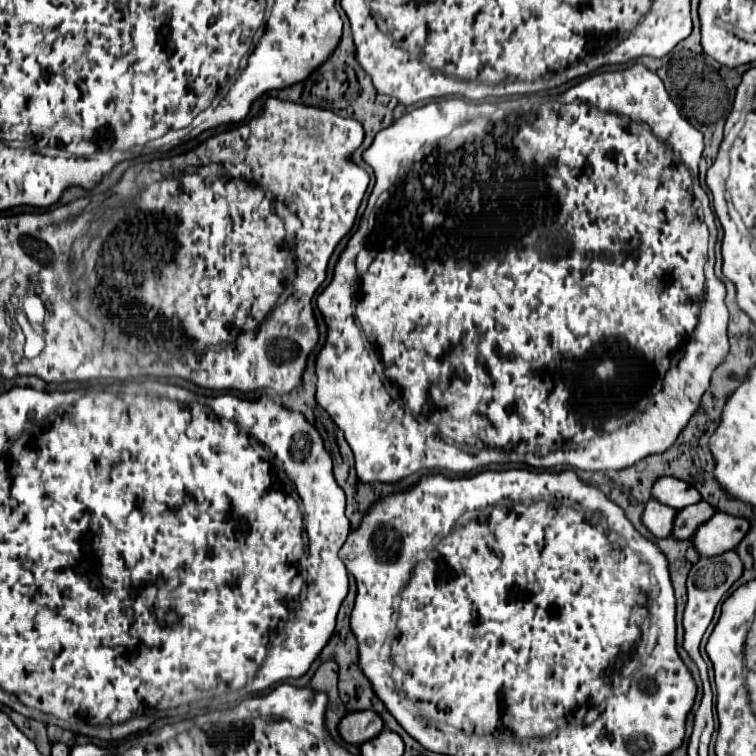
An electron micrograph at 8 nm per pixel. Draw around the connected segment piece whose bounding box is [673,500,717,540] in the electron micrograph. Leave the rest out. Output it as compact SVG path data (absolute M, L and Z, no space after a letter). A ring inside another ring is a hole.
M705 500L697 502L697 504L693 504L693 506L683 508L683 510L677 514L677 518L675 518L673 536L675 536L675 538L689 540L689 538L695 534L697 526L701 526L703 522L707 522L715 512L717 512L717 510L715 510L711 504L707 504Z

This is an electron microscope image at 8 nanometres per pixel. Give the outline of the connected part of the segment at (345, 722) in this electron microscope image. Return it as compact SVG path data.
M373 710L349 712L339 722L339 734L349 744L363 744L383 730L381 718Z

